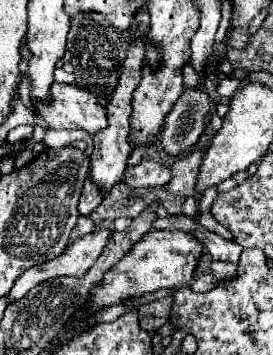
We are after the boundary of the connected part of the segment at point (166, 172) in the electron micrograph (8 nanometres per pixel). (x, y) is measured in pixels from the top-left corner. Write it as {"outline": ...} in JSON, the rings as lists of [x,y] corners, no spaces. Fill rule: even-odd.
{"outline":[[[141,161],[135,167],[125,169],[125,183],[129,187],[157,187],[171,181],[171,169],[155,161]]]}

